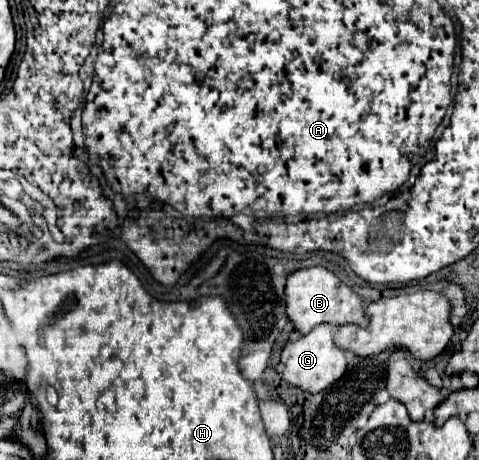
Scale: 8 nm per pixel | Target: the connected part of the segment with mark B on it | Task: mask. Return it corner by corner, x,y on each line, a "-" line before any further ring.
312,266
312,268
304,268
290,274
286,282
286,314
290,322
294,324
294,330
300,334
308,334
318,324
332,324
332,326
344,326
344,324
366,326
368,324
362,298
354,294
346,284
342,284
332,272
328,272
322,266

